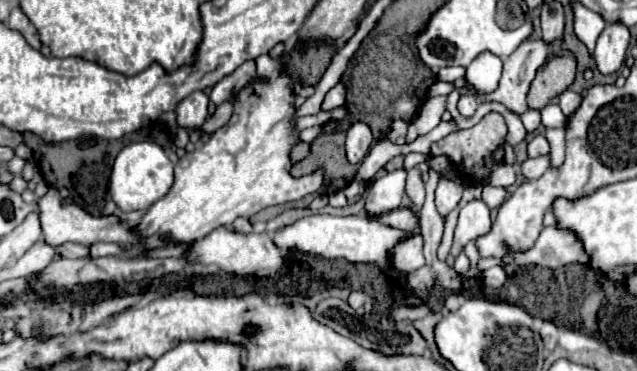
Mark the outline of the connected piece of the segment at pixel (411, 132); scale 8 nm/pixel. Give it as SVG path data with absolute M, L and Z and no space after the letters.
M446 96L428 98L424 108L420 108L420 112L416 114L416 120L412 120L412 124L408 126L406 142L412 142L414 138L424 136L430 130L434 130L440 124L440 120L442 120L444 110L446 110Z

